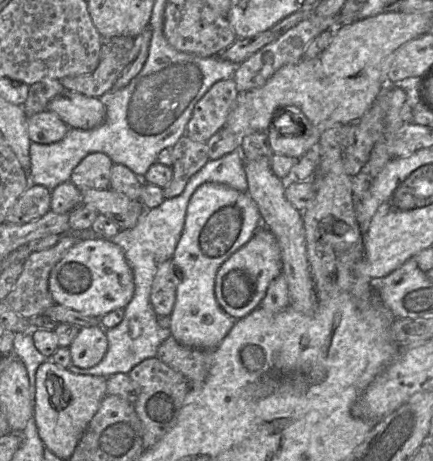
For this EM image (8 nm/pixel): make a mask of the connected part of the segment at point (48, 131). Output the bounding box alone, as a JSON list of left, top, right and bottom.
[27,110,70,144]

